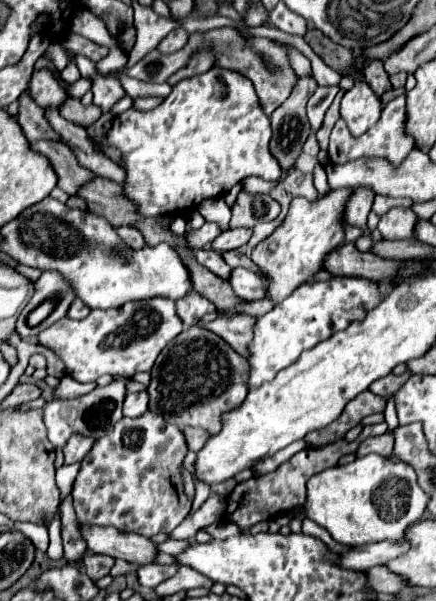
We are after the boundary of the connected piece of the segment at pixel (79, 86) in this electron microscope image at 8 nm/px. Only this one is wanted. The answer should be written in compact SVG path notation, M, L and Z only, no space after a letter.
M83 77L69 86L64 86L61 82L59 83L64 88L67 95L78 99L81 99L84 94L90 90L92 85L92 82L90 82L90 80L87 78L84 79Z

